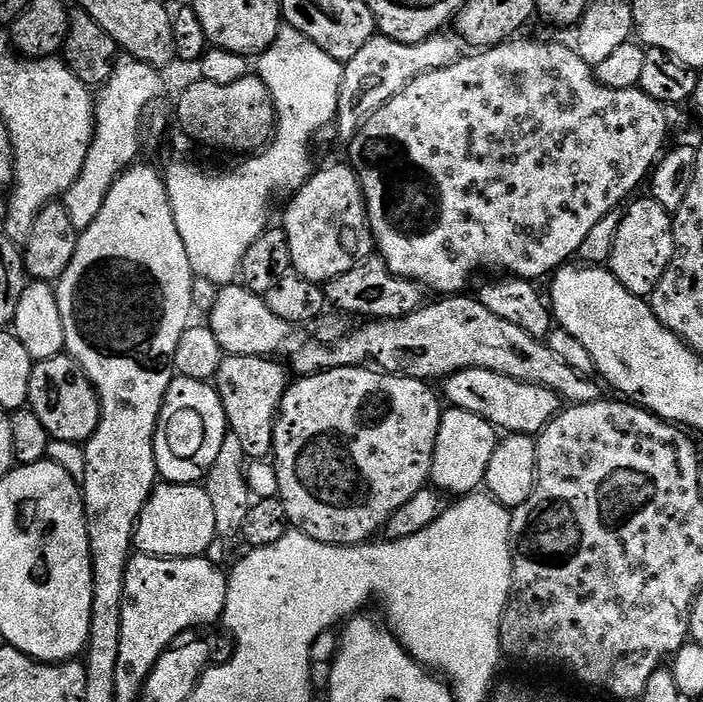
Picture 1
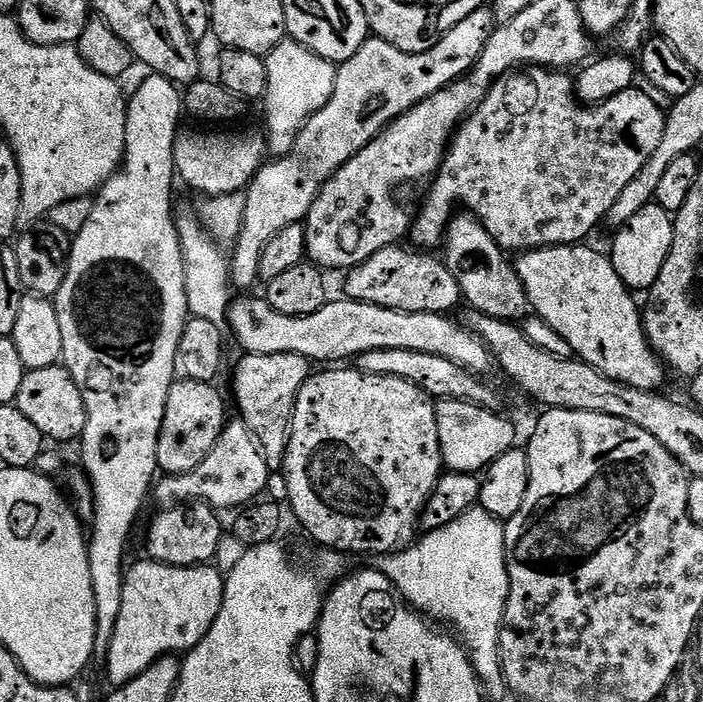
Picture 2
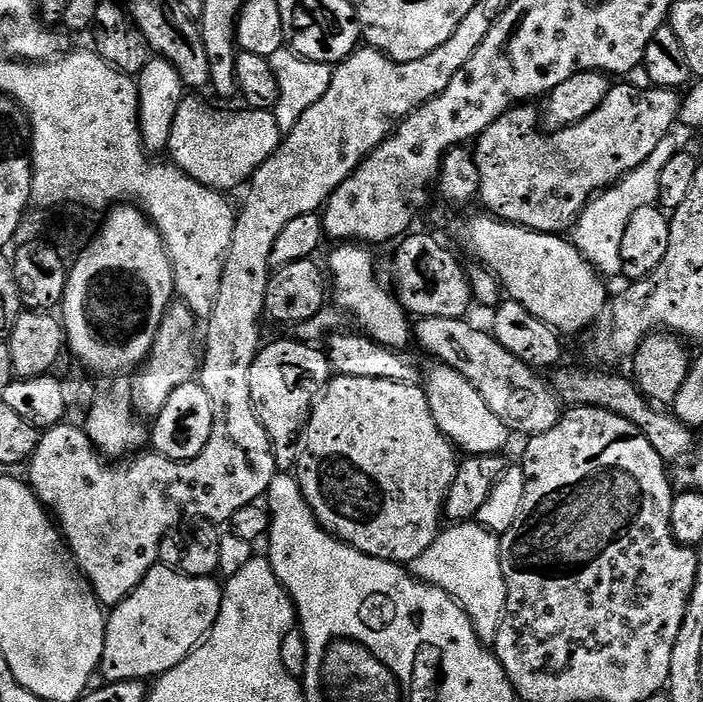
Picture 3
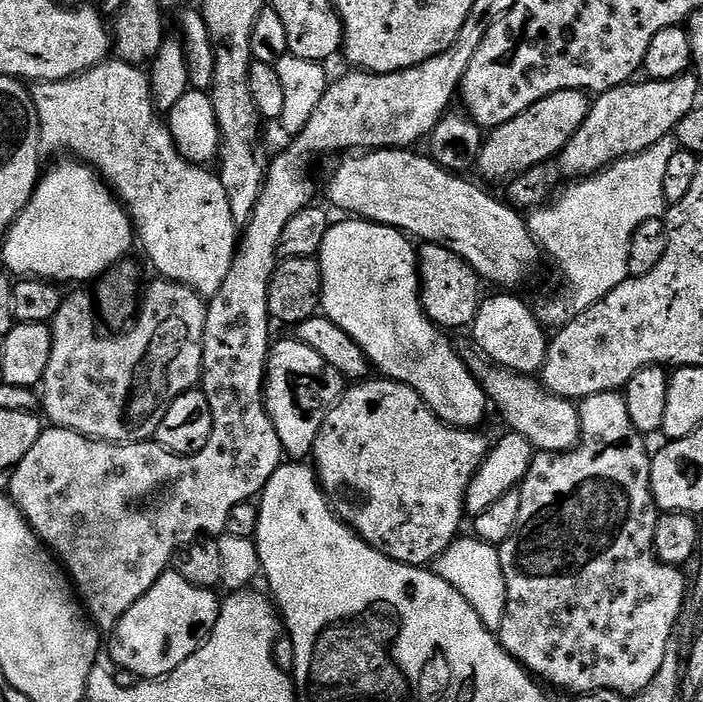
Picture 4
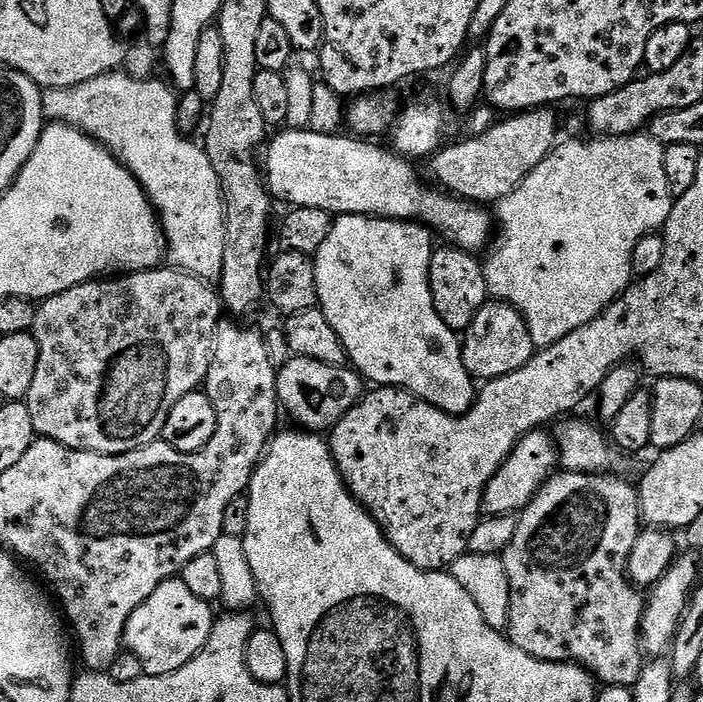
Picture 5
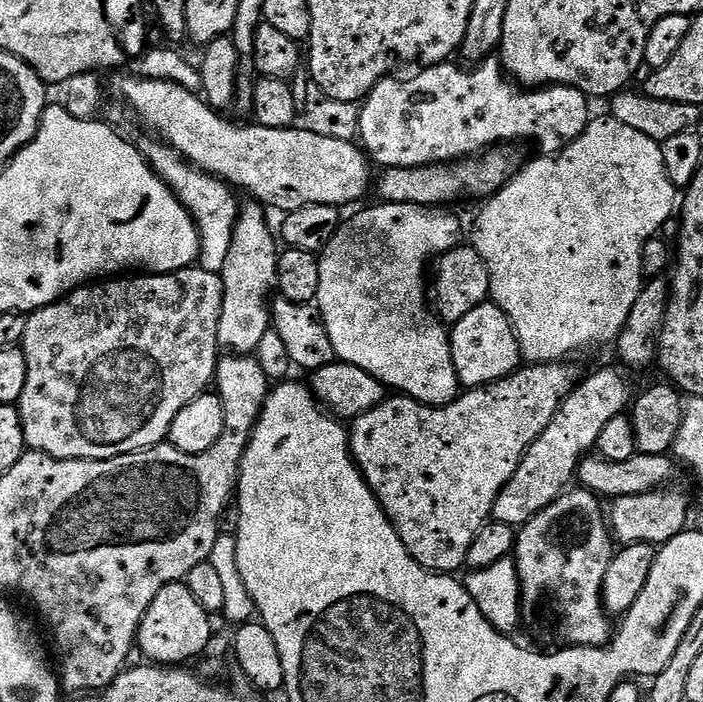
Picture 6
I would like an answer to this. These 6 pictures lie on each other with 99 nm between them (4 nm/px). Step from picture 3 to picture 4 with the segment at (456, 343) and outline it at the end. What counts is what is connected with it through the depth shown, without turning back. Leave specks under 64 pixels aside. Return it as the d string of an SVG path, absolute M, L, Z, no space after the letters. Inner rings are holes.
M484 362L481 368L475 369L477 380L484 387L489 401L500 411L500 416L509 425L511 431L517 432L526 442L532 444L536 452L568 452L575 448L580 442L580 409L571 400L564 400L560 396L555 396L553 392L548 391L539 379L533 378L528 374L519 372L510 372L507 368L493 366L491 363Z

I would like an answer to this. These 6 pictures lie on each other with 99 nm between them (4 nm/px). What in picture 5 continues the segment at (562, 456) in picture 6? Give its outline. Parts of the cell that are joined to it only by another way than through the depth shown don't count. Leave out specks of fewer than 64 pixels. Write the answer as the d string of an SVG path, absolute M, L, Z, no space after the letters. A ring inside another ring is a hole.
M533 430L527 432L514 446L506 462L490 478L482 494L481 513L484 516L516 516L539 494L541 486L554 475L558 468L558 449L556 441L547 431Z

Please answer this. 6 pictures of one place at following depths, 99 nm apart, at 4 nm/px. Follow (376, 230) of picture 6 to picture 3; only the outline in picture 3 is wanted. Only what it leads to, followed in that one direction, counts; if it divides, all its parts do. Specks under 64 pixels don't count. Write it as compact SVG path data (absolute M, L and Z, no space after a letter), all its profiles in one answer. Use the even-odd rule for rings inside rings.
M336 246L332 252L332 257L326 263L327 271L330 273L330 292L336 295L335 307L341 313L353 316L360 325L359 331L365 336L369 336L374 342L378 342L387 348L394 348L397 350L403 349L403 344L410 340L410 317L404 308L400 305L399 300L396 299L393 289L387 283L376 277L376 260L371 256L369 249L364 246ZM432 362L429 365L428 372L426 368L428 405L434 414L434 422L438 423L438 428L442 430L444 436L452 441L459 451L467 455L493 456L503 453L512 439L512 433L490 410L490 406L486 405L482 394L478 394L478 390L474 390L474 386L470 386L470 382L466 382L466 378L458 374L458 370L439 362Z

